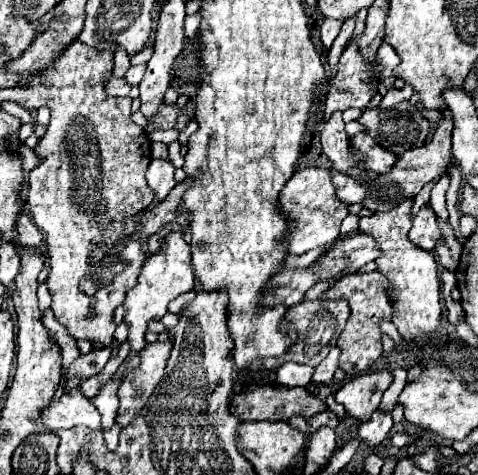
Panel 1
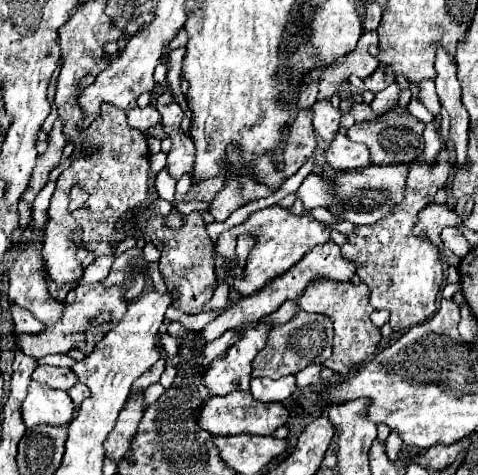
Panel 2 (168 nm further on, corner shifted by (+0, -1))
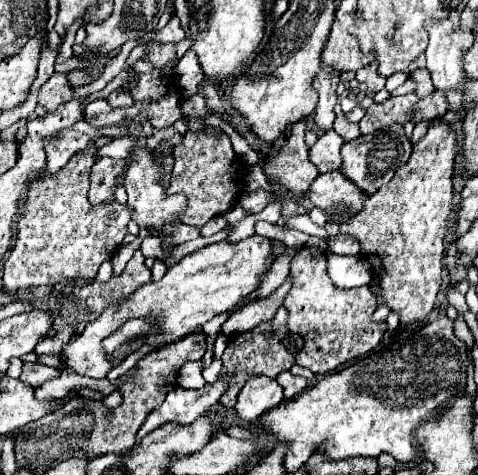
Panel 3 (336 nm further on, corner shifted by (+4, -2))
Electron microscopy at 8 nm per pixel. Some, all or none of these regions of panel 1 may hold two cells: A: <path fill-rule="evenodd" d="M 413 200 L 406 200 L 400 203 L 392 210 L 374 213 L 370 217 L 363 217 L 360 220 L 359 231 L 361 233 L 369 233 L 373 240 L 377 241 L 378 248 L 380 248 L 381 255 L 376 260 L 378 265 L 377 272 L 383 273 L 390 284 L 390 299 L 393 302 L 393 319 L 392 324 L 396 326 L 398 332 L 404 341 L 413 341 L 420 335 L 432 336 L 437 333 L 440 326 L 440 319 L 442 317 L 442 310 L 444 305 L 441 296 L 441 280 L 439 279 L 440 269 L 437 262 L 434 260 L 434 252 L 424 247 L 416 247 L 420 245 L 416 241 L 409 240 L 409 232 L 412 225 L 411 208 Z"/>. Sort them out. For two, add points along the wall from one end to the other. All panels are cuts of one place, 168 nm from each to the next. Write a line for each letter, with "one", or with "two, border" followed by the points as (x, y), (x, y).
A: one

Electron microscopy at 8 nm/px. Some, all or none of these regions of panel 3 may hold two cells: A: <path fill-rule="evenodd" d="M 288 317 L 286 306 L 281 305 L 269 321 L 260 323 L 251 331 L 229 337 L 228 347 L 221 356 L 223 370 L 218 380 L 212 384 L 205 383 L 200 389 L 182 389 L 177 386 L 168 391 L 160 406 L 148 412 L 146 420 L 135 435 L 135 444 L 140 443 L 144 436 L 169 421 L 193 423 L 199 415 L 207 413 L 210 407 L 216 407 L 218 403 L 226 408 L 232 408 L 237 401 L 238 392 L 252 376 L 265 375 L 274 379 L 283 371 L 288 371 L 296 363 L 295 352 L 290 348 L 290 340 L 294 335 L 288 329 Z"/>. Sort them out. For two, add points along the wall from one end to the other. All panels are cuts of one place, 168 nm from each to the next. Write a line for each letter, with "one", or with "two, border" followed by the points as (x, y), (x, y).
A: two, border (220, 376), (225, 373), (229, 375), (227, 388), (221, 395), (220, 402)

